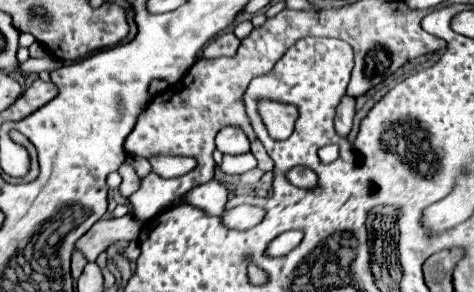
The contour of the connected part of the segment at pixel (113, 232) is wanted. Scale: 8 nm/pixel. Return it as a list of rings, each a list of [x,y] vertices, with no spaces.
[[[132,216],[122,218],[102,218],[98,220],[76,244],[76,250],[80,250],[84,256],[88,256],[88,262],[95,261],[100,252],[112,242],[118,240],[136,240],[138,238],[138,220]]]

